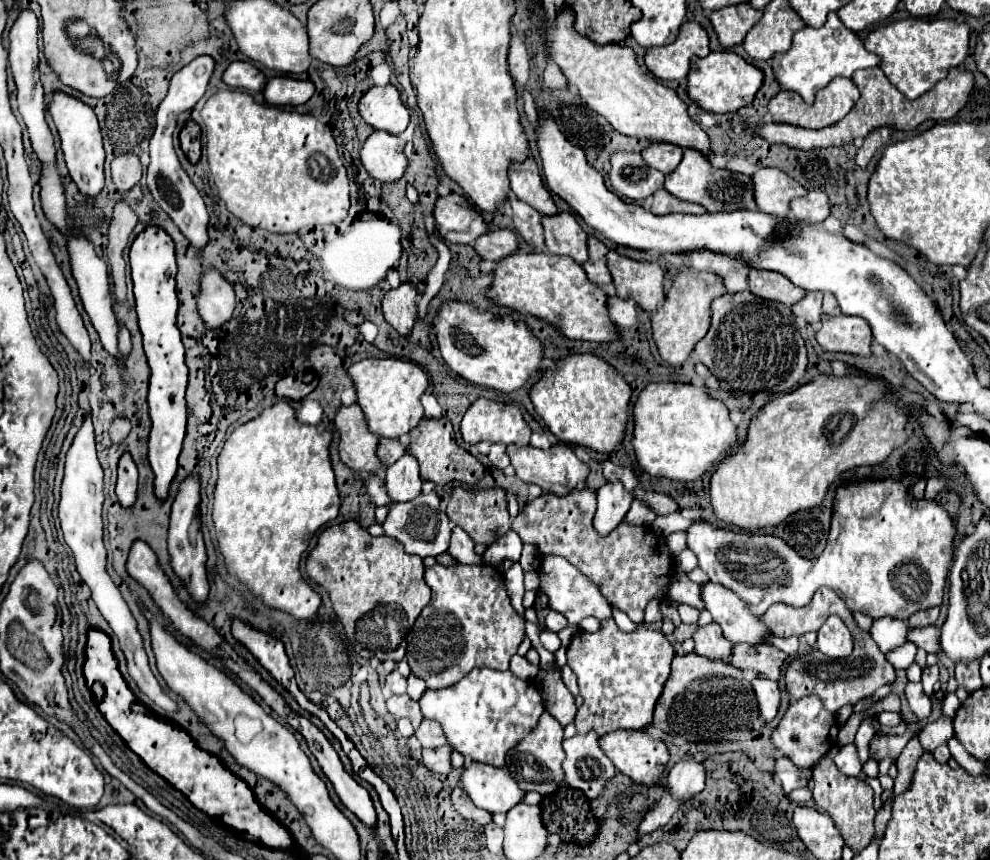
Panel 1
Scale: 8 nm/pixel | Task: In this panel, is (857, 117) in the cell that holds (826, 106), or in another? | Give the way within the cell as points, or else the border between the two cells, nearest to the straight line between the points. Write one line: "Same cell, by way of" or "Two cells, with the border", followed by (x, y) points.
Two cells, with the border (768, 118), (775, 123), (796, 125), (805, 129), (824, 129), (825, 127), (830, 127), (841, 121), (860, 99), (859, 88), (853, 83), (851, 78)

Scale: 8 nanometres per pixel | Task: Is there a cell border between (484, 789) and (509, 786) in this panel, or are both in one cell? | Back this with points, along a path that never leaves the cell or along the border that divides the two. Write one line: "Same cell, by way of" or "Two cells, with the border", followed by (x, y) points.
Same cell, by way of (496, 785)

